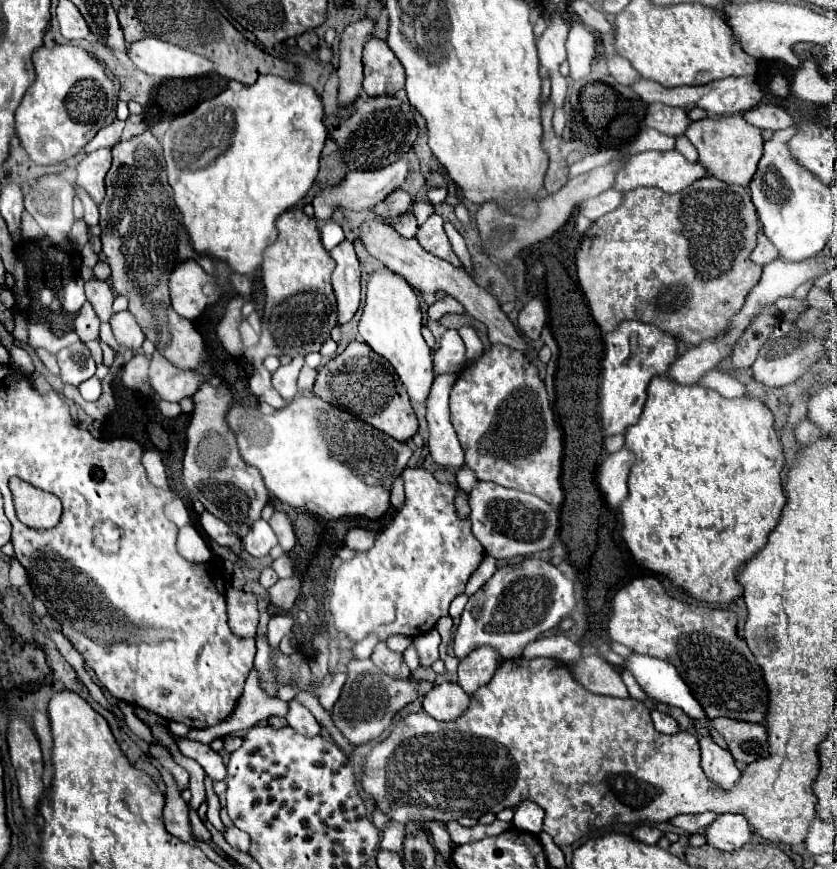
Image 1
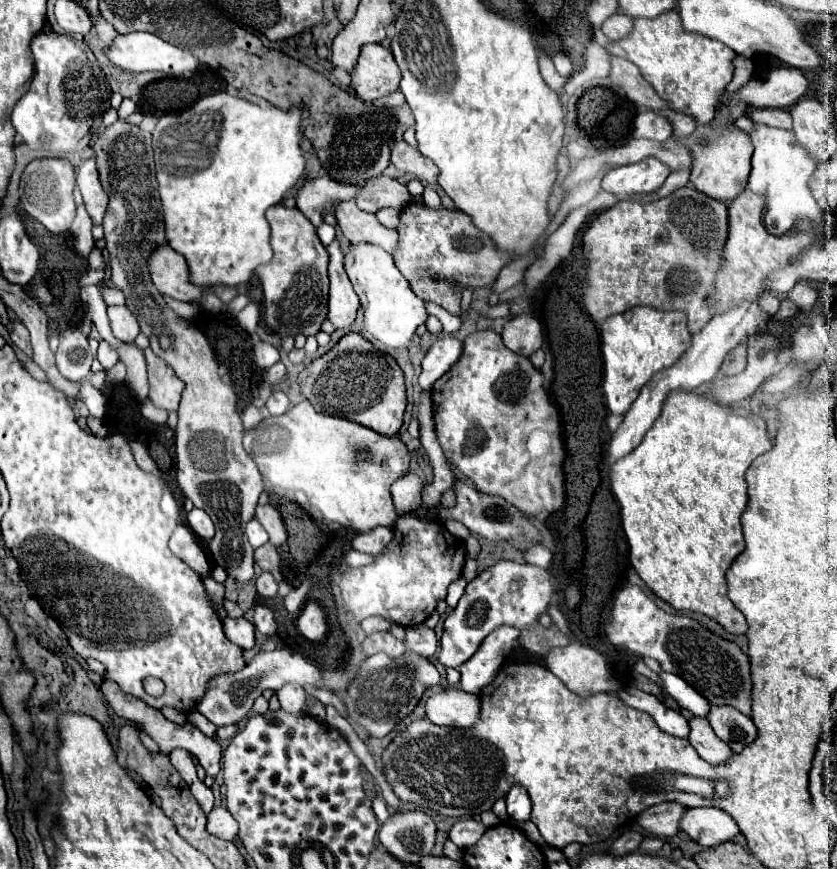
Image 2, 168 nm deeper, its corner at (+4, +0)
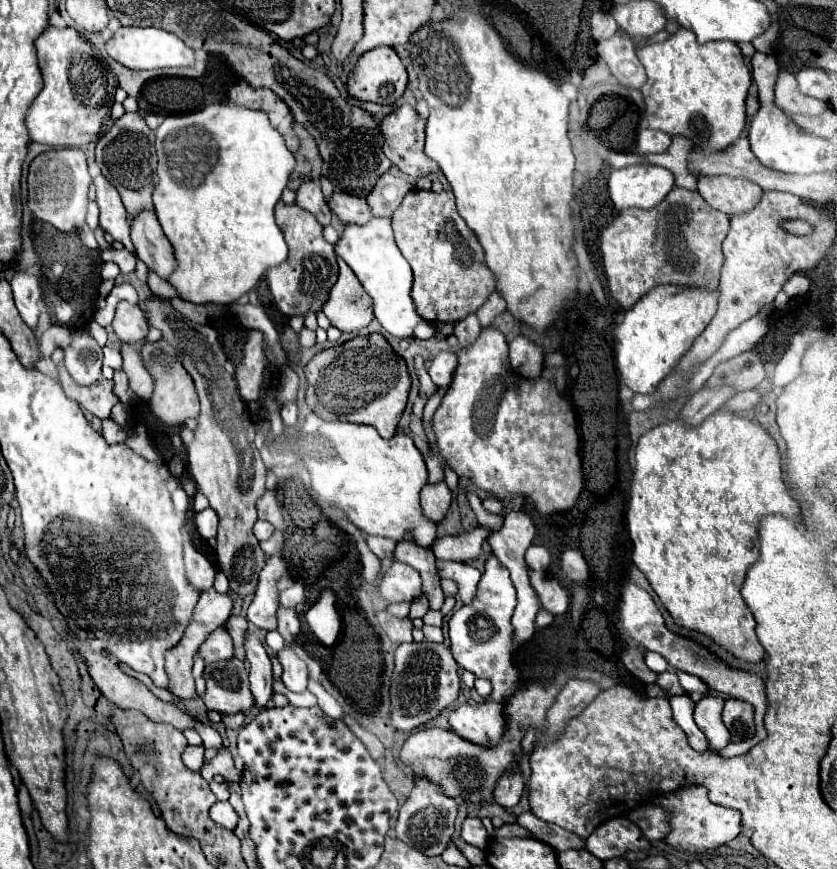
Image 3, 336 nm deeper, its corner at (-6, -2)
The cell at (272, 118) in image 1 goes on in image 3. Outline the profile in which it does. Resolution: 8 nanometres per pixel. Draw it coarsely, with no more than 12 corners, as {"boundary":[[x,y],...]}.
{"boundary":[[263,111],[157,127],[169,283],[231,305],[287,259],[297,163]]}

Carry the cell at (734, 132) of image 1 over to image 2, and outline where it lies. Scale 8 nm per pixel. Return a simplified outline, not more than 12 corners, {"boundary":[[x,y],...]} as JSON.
{"boundary":[[697,125],[689,185],[733,201],[745,191],[753,145],[737,127]]}

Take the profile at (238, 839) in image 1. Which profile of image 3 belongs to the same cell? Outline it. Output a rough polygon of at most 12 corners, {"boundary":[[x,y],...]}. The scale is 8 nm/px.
{"boundary":[[217,801],[209,815],[217,825],[233,831],[237,813],[229,801]]}

